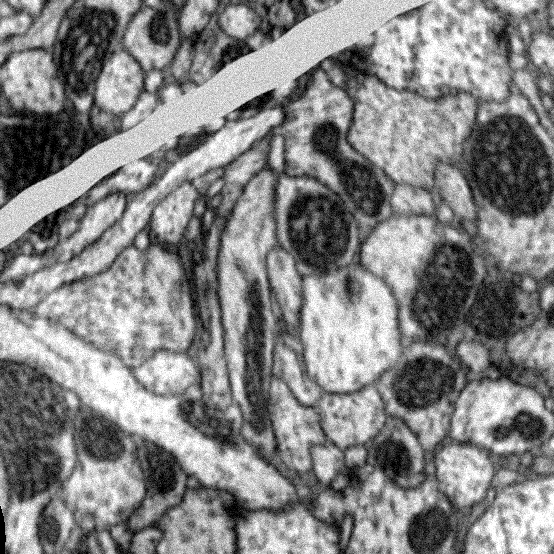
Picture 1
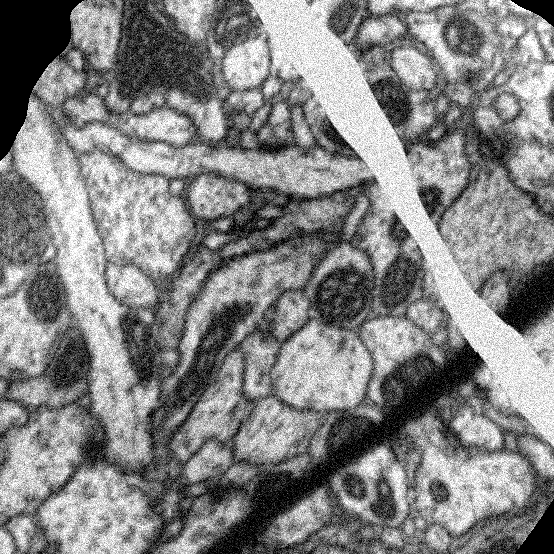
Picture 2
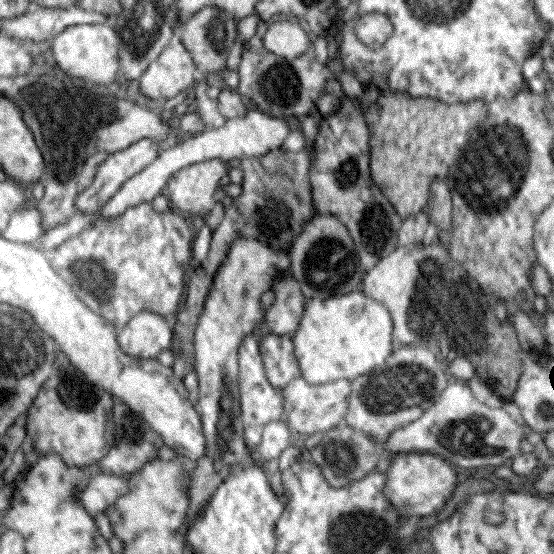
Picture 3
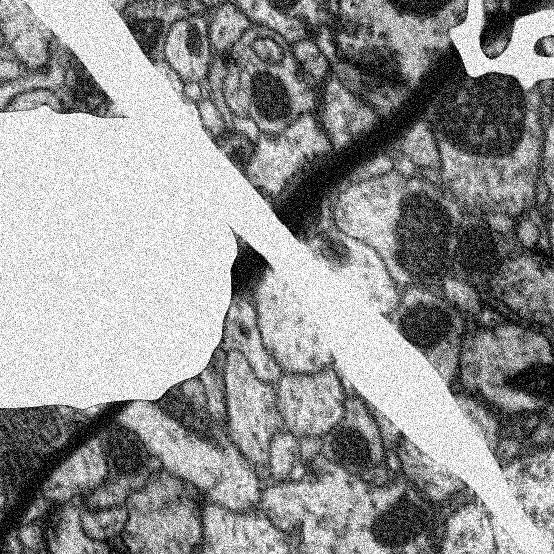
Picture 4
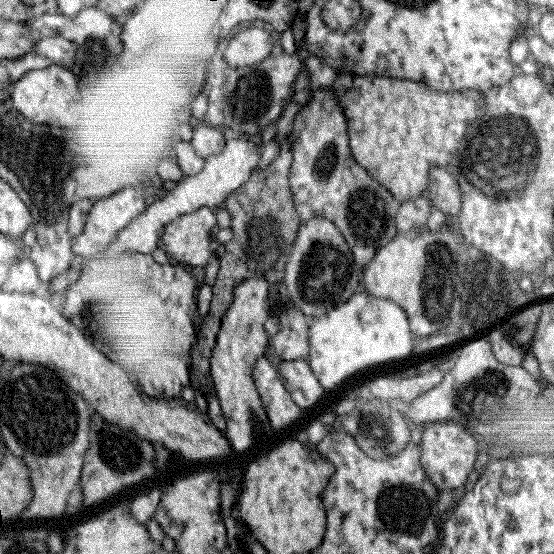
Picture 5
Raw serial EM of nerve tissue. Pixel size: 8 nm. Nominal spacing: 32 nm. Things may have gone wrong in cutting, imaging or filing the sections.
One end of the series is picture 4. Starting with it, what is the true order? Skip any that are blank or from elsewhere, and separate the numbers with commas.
4, 1, 2, 3, 5

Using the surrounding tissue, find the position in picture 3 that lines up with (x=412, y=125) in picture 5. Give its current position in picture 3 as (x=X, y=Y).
(x=422, y=142)

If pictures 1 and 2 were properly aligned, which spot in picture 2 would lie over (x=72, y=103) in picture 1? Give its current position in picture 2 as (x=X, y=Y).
(x=207, y=45)

